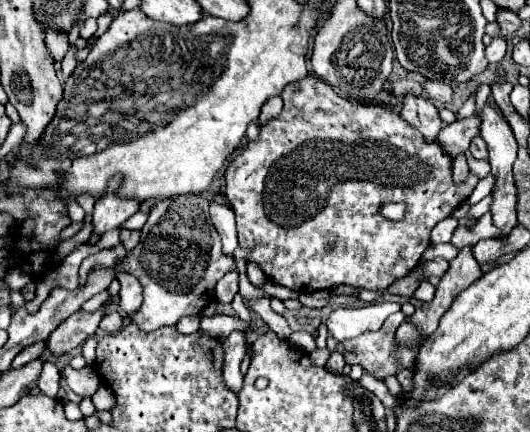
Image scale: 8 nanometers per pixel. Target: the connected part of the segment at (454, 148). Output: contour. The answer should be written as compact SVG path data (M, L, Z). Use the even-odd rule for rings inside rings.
M476 116L466 120L456 120L454 124L444 126L440 130L440 136L436 142L454 160L458 154L464 154L470 148L472 138L480 132L478 126L480 126L480 120Z

